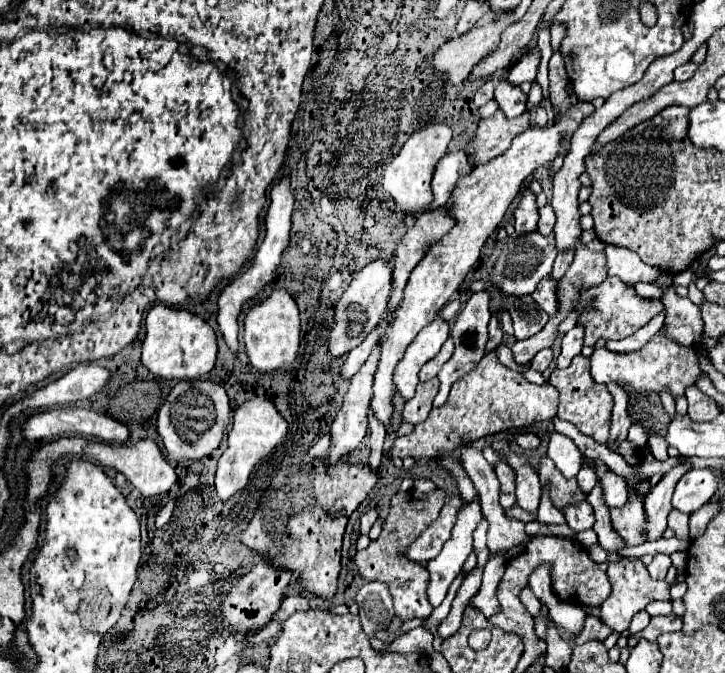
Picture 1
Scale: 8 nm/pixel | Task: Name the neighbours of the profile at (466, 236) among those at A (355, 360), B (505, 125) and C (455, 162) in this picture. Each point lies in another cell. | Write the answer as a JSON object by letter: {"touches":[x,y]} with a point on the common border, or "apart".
{"A":{"touches":[387,332]},"B":{"touches":[506,150]},"C":{"touches":[455,185]}}

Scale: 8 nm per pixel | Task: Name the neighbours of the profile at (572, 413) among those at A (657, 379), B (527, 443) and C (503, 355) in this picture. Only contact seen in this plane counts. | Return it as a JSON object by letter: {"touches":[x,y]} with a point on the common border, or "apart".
{"A":{"touches":[592,376]},"B":"apart","C":"apart"}

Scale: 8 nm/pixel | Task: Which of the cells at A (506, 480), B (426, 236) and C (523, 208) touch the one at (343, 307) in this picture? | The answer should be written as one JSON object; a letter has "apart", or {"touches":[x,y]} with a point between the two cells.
{"A":"apart","B":{"touches":[389,293]},"C":"apart"}

